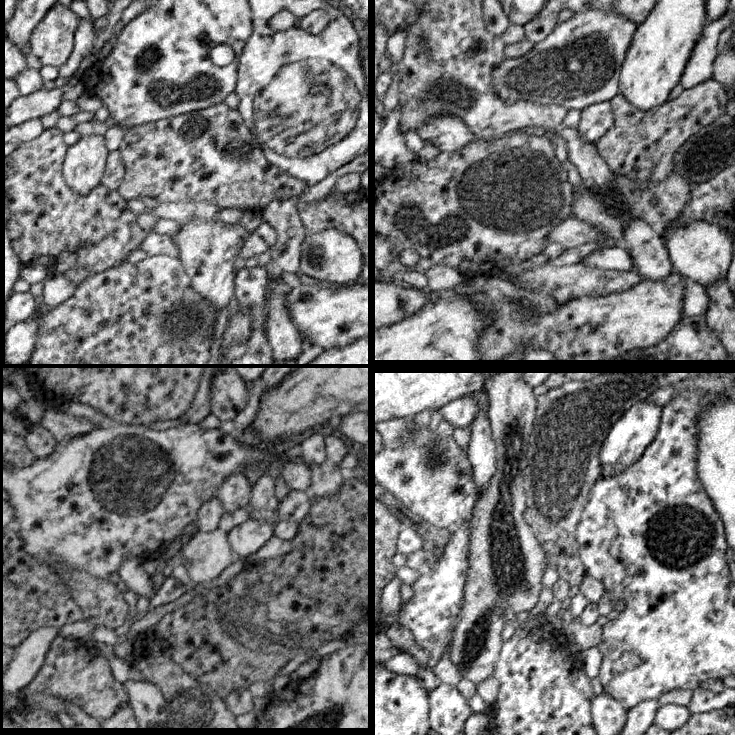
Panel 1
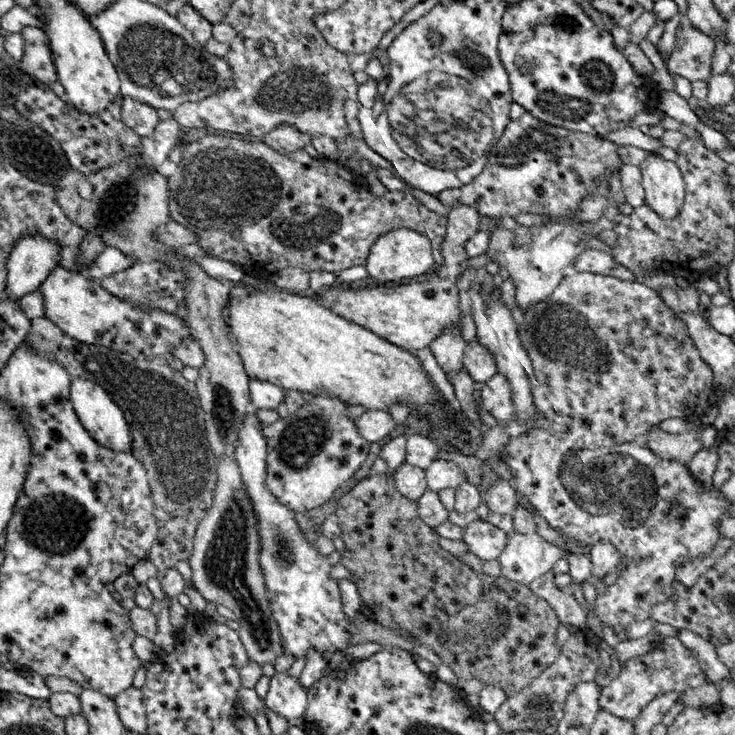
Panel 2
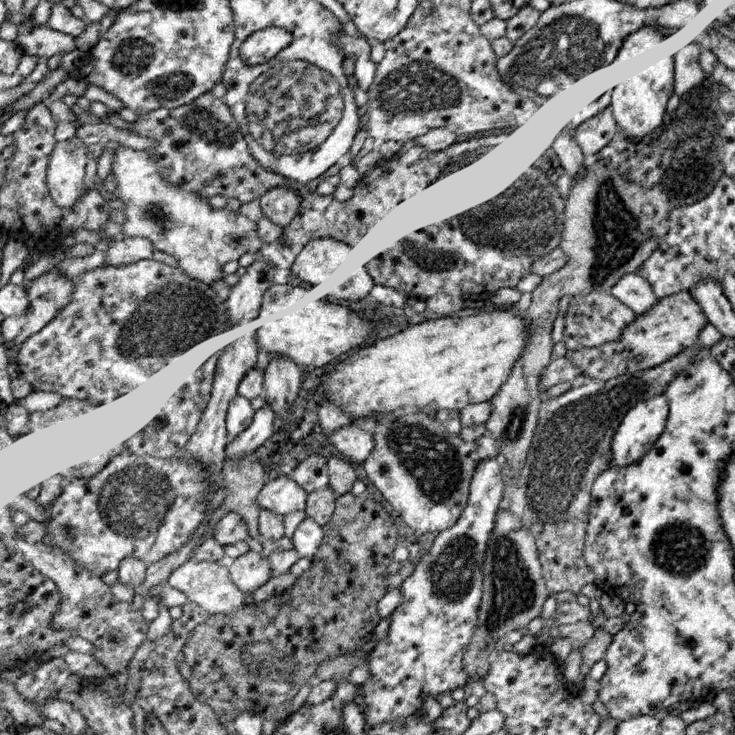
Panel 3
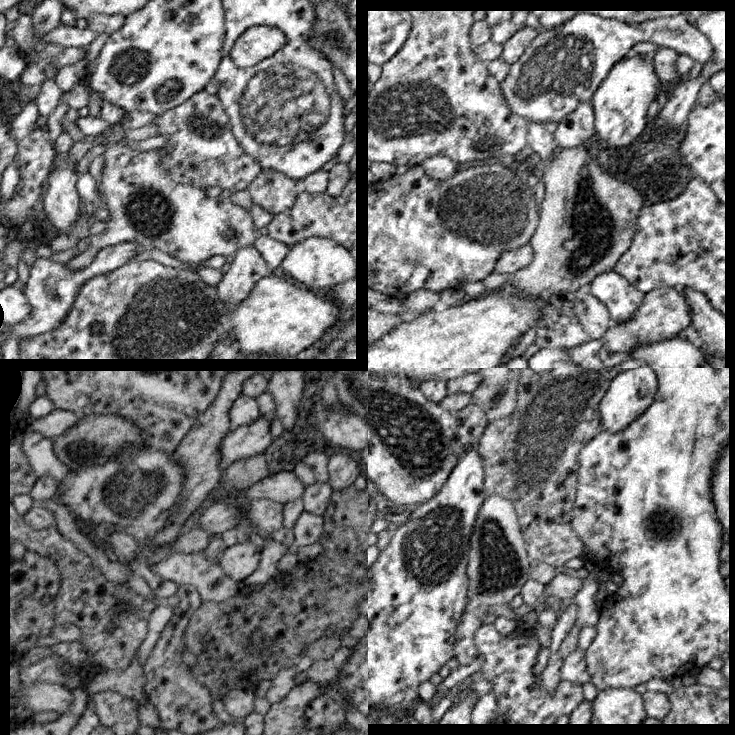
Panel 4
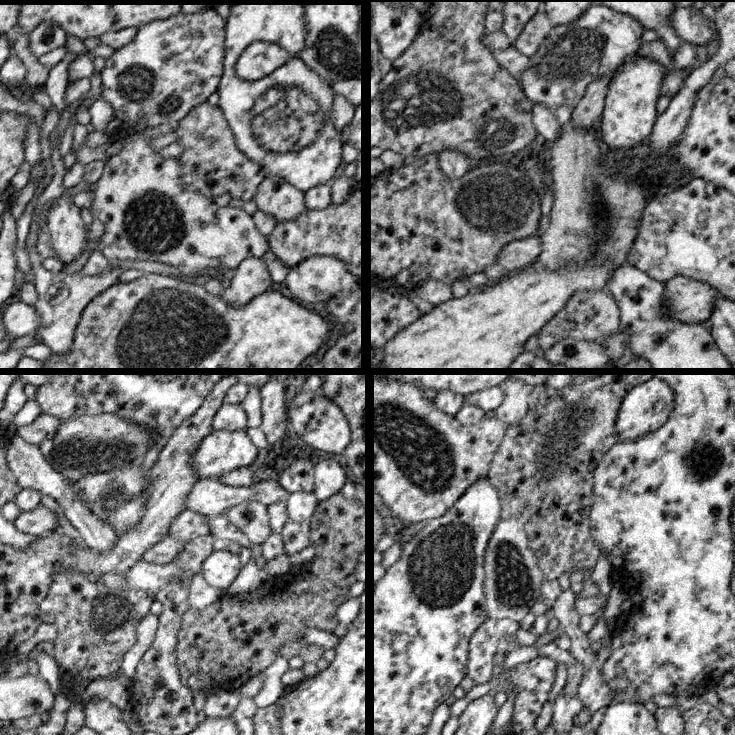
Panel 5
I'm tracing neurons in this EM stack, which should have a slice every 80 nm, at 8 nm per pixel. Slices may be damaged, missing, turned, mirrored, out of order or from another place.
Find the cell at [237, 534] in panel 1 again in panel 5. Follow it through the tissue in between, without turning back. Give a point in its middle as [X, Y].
[222, 569]

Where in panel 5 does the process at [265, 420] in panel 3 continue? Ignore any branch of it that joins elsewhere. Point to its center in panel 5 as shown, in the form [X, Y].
[221, 453]

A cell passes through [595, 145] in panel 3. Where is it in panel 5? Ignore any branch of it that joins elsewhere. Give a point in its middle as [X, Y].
[584, 115]

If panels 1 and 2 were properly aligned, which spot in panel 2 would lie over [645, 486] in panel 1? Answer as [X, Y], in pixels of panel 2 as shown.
[89, 472]

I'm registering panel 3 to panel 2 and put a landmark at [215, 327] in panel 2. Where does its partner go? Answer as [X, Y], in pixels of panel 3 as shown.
[523, 353]

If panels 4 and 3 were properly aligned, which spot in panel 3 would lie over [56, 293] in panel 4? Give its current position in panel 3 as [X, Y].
[60, 290]

